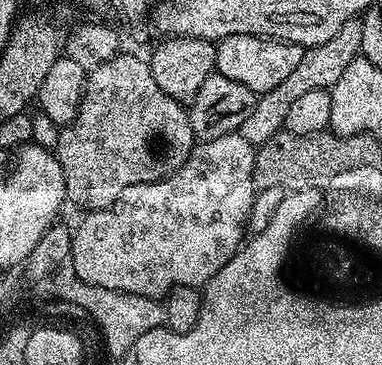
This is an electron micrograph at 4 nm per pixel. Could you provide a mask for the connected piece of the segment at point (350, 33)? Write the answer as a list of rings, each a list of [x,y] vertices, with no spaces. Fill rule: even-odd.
[[[355,20],[347,21],[342,31],[334,35],[334,39],[326,39],[326,43],[305,48],[302,63],[298,63],[298,67],[294,67],[294,71],[290,71],[290,75],[286,75],[286,79],[278,83],[278,87],[257,96],[254,111],[238,131],[240,136],[245,137],[251,145],[259,147],[262,143],[266,143],[266,139],[281,132],[284,129],[286,111],[290,111],[290,103],[294,103],[294,99],[307,95],[310,91],[331,90],[332,86],[338,83],[338,79],[345,74],[346,67],[350,66],[351,61],[361,56],[361,43],[362,24],[359,20]]]

